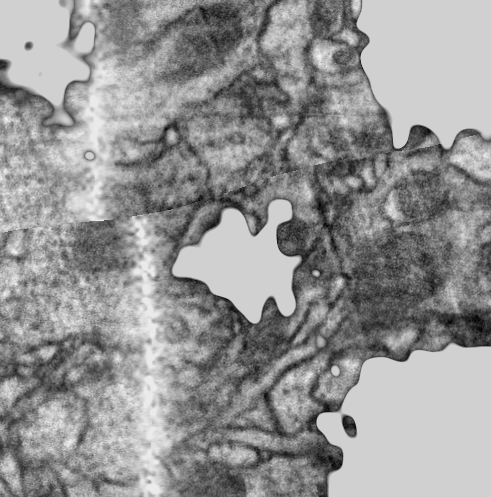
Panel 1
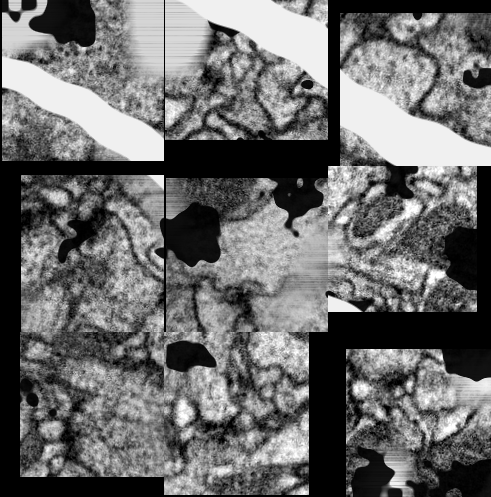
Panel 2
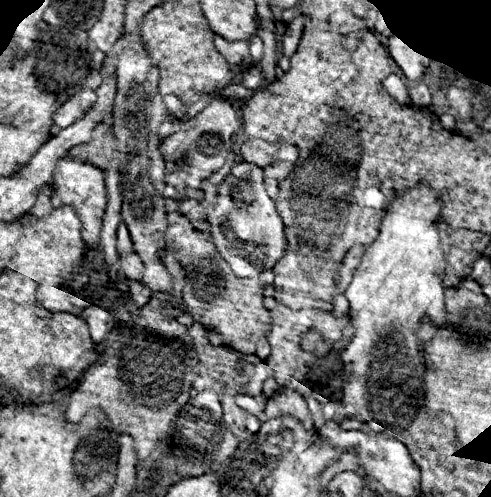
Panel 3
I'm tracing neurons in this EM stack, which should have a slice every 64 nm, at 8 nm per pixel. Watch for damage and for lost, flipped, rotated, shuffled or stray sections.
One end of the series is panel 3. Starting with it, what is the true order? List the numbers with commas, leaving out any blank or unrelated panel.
3, 1, 2

